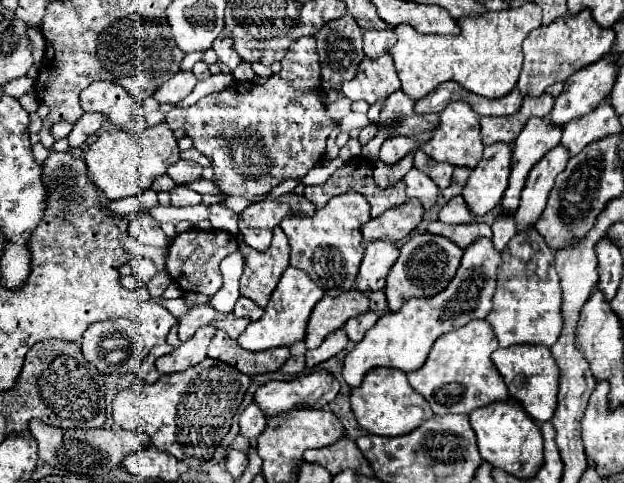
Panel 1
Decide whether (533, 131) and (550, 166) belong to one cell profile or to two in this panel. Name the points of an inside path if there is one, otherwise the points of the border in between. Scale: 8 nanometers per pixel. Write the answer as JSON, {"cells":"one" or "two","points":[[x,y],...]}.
{"cells":"two","points":[[521,193],[532,168],[537,163],[540,163],[540,160],[544,159],[544,156],[548,155],[552,148],[557,148],[560,145]]}

